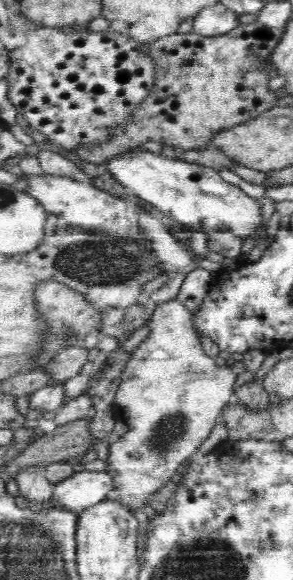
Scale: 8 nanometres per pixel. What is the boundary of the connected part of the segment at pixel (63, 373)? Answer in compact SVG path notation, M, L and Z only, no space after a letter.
M83 343L75 344L62 350L45 367L48 372L56 375L58 383L65 384L67 380L80 375L81 370L89 357L89 350Z

